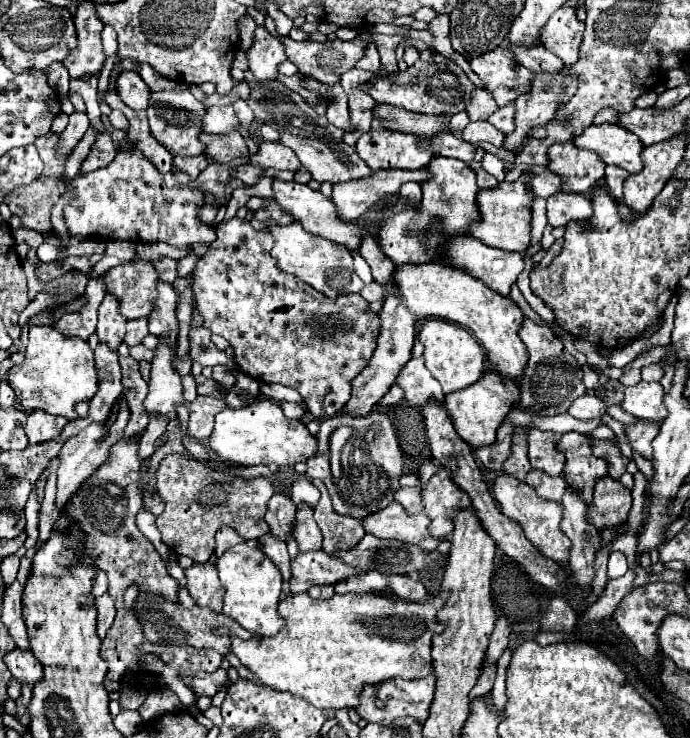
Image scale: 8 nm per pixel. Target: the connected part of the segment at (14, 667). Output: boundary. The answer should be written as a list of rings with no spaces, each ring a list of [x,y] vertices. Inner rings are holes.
[[[11,651],[5,655],[5,665],[21,685],[35,685],[43,677],[43,669],[31,651]]]

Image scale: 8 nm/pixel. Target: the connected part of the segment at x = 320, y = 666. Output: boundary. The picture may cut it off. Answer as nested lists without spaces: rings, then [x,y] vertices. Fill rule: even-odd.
[[[441,591],[425,603],[411,603],[369,593],[343,593],[329,601],[311,599],[307,593],[289,595],[279,603],[279,615],[287,621],[287,627],[279,635],[249,641],[233,637],[231,649],[239,661],[271,689],[305,697],[317,709],[353,709],[359,705],[359,695],[365,685],[379,687],[397,677],[423,679],[431,675],[431,637],[445,629],[445,625],[437,621],[437,611],[445,605],[447,597],[449,593]]]

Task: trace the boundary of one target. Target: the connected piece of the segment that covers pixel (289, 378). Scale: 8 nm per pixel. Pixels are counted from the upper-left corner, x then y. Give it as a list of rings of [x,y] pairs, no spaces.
[[[233,217],[231,221],[223,221],[215,229],[215,233],[217,233],[217,239],[209,247],[207,255],[201,261],[197,261],[195,271],[193,271],[193,293],[195,293],[195,301],[197,301],[197,307],[199,307],[199,313],[205,319],[203,327],[207,327],[209,331],[225,337],[231,343],[231,347],[235,349],[233,359],[235,359],[237,367],[245,375],[249,375],[249,377],[253,377],[257,381],[263,381],[263,383],[281,383],[281,385],[297,389],[299,395],[303,397],[303,403],[305,403],[307,411],[311,415],[315,415],[317,419],[329,419],[329,417],[337,415],[345,407],[345,403],[349,401],[353,377],[357,377],[361,373],[361,369],[367,365],[367,361],[371,359],[371,355],[375,351],[375,343],[377,343],[379,327],[381,327],[379,315],[369,309],[369,303],[361,295],[343,295],[343,297],[337,297],[337,299],[329,299],[323,293],[317,293],[317,289],[309,289],[309,285],[305,285],[303,281],[297,281],[297,277],[289,277],[289,273],[281,273],[281,269],[277,267],[277,263],[273,261],[273,257],[269,253],[271,247],[273,247],[271,233],[269,231],[257,231],[257,229],[253,229],[247,219]]]

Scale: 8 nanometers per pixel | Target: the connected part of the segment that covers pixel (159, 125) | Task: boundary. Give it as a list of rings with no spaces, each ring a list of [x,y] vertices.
[[[181,85],[177,89],[161,89],[151,93],[149,97],[149,107],[147,107],[147,117],[149,117],[149,127],[153,137],[165,145],[173,155],[199,155],[205,151],[205,145],[201,143],[199,135],[203,133],[201,121],[203,115],[207,113],[207,107],[199,103],[187,89]]]

